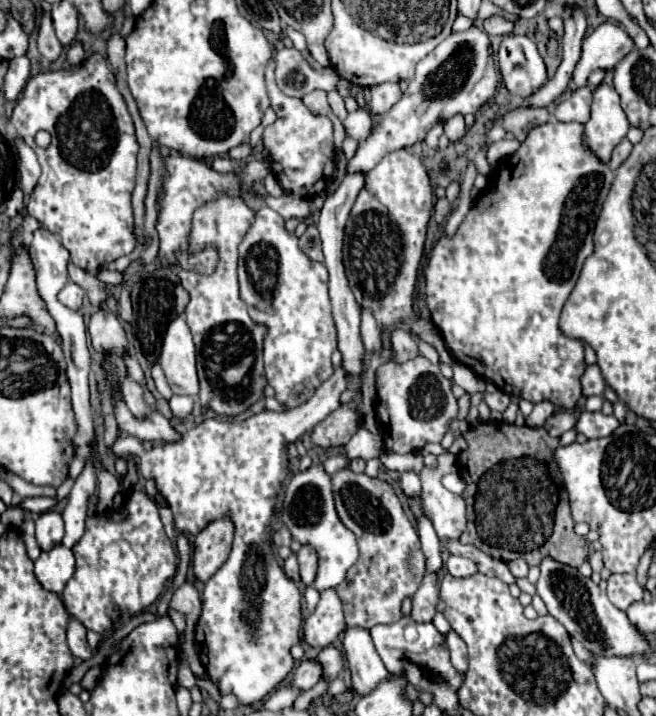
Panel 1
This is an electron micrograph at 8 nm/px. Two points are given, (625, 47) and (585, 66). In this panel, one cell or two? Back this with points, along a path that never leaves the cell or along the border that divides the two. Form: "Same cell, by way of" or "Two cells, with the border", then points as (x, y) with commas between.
Same cell, by way of (614, 55), (596, 54)

